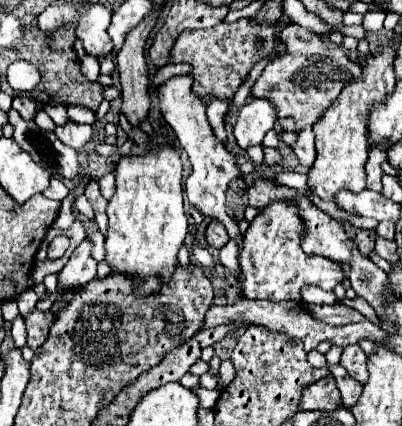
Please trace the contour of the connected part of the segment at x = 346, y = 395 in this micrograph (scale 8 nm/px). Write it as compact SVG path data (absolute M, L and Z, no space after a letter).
M328 365L330 367L330 373L336 377L336 383L338 383L338 389L342 393L342 401L344 401L344 407L354 407L354 403L360 399L362 395L362 385L352 379L346 369L342 365Z

